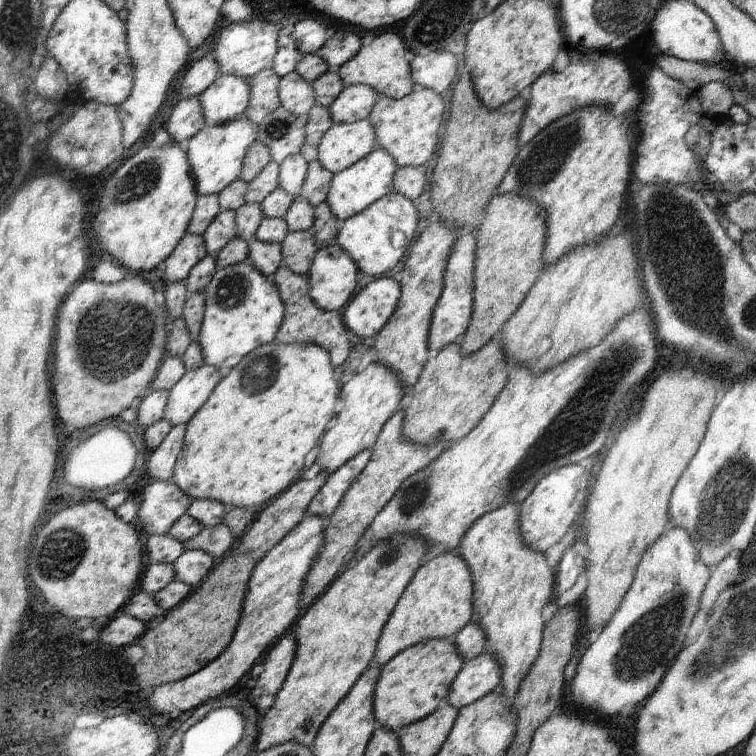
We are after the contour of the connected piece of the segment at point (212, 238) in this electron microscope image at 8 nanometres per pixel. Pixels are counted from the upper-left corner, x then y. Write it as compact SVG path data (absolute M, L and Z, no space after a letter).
M222 209L220 214L212 220L204 232L203 238L207 254L217 255L230 240L237 237L236 212L234 210Z

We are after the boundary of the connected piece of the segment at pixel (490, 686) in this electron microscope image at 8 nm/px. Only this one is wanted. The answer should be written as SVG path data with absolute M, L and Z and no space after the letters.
M483 652L471 660L465 660L463 668L450 686L445 702L456 709L476 702L500 688L502 670L500 660L492 652Z

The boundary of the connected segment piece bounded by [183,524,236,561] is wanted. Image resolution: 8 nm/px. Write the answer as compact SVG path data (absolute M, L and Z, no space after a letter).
M220 524L215 527L204 527L196 536L184 541L183 546L186 551L198 549L219 561L230 554L234 538L236 537L230 532L230 529L226 525Z

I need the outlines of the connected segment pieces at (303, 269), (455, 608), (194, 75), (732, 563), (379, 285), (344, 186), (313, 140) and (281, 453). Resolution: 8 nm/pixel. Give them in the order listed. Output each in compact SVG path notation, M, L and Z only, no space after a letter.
M289 231L281 246L283 265L295 274L308 275L318 250L312 231Z
M444 552L425 562L402 592L377 643L372 666L382 668L393 657L421 641L454 638L468 622L474 609L474 582L468 565L456 552Z
M206 56L198 60L190 70L182 76L180 82L180 98L190 98L190 96L199 96L208 89L208 86L218 78L218 64Z
M732 550L721 562L716 564L713 568L709 582L702 594L699 604L699 610L704 614L710 614L712 608L716 606L718 596L728 588L736 583L736 578L740 576L740 558L742 551Z
M376 278L346 306L343 315L346 329L364 339L376 336L396 312L400 296L399 283L393 278Z
M376 147L368 156L358 160L356 164L338 172L333 176L333 182L325 202L328 202L332 214L341 222L349 220L369 208L374 202L386 196L396 193L394 190L394 174L398 166L394 158L382 148Z
M315 105L307 115L306 140L301 154L308 163L317 160L318 146L322 136L333 126L330 110Z
M272 342L252 350L240 360L240 363L235 368L232 368L232 372L226 378L221 378L206 404L187 423L184 447L182 452L180 452L180 456L178 456L172 481L186 496L189 496L194 501L206 499L208 501L218 501L226 508L250 508L252 506L261 509L300 478L299 471L302 472L304 468L306 455L321 443L328 427L333 423L335 417L334 409L337 400L340 398L340 390L340 382L334 380L334 368L332 367L332 362L330 362L328 350L324 350L324 348L316 344L298 343L286 345Z

